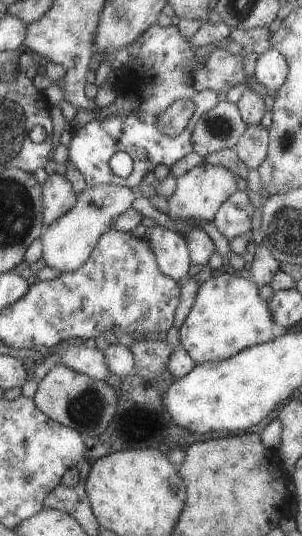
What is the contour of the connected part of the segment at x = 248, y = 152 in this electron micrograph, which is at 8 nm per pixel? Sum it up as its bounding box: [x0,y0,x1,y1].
[233,124,267,169]

